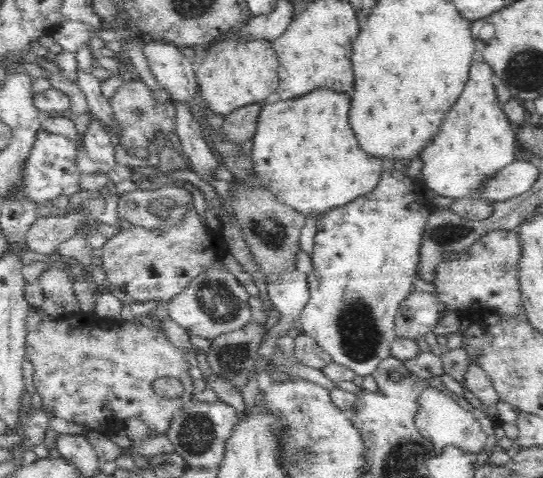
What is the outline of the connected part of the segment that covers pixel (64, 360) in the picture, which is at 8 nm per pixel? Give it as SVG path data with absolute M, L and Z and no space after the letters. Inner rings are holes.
M28 305L26 307L25 343L23 344L25 344L26 359L30 361L34 369L32 380L36 391L41 397L43 412L49 416L49 419L51 417L59 417L59 419L63 419L63 421L69 421L69 423L75 423L75 425L83 425L87 431L98 431L108 437L119 431L121 427L123 427L125 419L129 419L129 417L140 417L143 421L151 423L152 428L157 434L164 432L167 433L174 414L184 408L184 406L188 405L189 401L195 394L193 391L194 379L191 378L189 372L187 372L187 367L191 361L189 358L186 358L177 347L175 347L174 343L167 338L163 331L148 328L147 326L143 326L141 323L121 323L121 317L119 317L119 321L115 321L113 325L117 325L117 327L113 327L111 335L105 335L105 333L101 333L101 329L97 329L95 323L85 323L85 325L79 325L79 327L71 327L71 325L69 325L65 319L61 319L61 317L59 317L59 319L53 317L53 321L51 321L51 315L41 309L40 306ZM161 378L178 379L183 384L184 391L176 396L157 393L156 390L153 390L153 386L156 381Z

